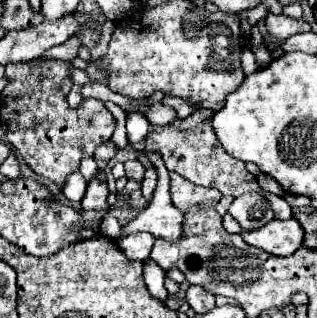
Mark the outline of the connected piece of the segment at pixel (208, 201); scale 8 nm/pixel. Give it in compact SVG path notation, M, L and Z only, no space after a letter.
M171 173L171 199L173 199L173 205L179 207L181 211L189 211L197 205L213 209L221 198L222 194L217 189L197 187L191 181L179 177L177 173Z

